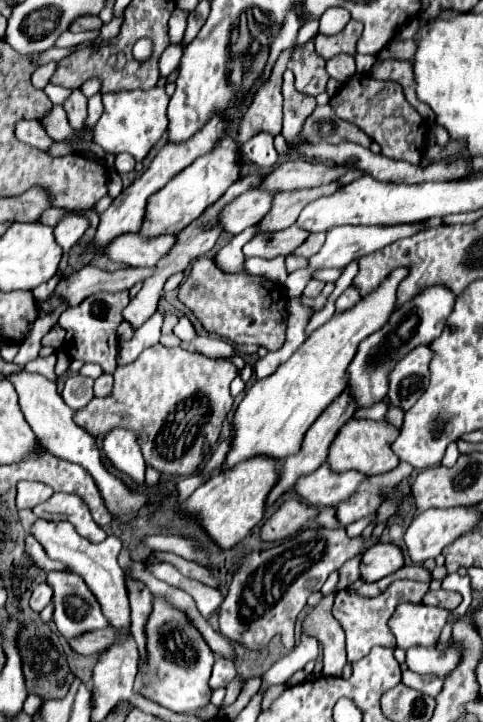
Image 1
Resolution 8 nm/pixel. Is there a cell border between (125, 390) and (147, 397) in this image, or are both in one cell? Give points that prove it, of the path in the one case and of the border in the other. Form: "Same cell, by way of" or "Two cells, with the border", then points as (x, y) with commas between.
Same cell, by way of (131, 380)

